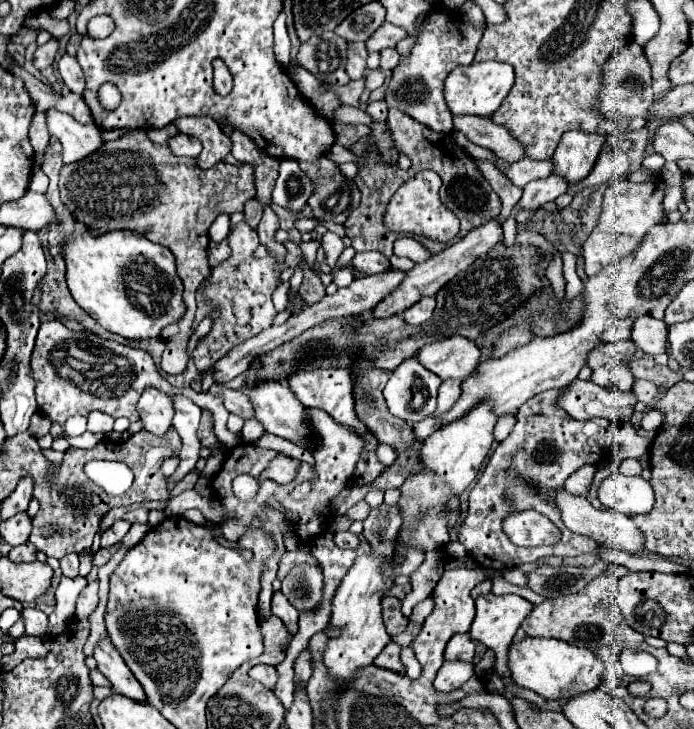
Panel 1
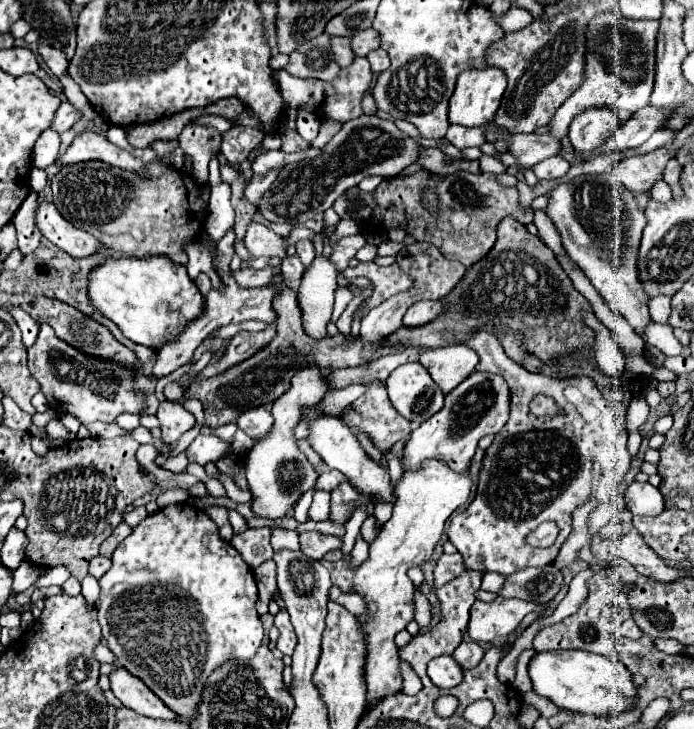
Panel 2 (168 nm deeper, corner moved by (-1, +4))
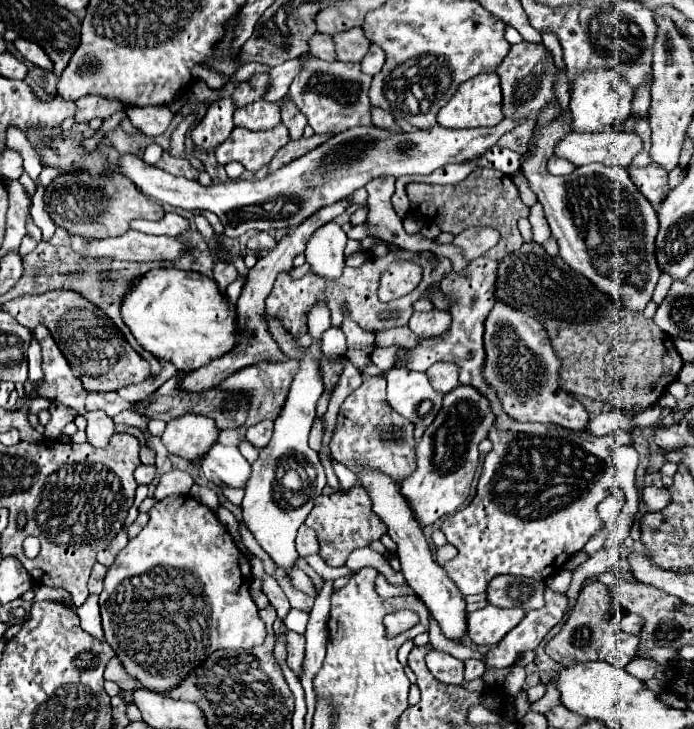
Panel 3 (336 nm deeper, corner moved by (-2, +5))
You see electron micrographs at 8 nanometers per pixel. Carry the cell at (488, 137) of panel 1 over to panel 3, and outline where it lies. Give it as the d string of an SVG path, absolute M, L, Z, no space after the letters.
M601 131L601 133L569 133L557 143L555 155L569 159L573 165L603 163L627 167L643 149L643 141L635 131Z

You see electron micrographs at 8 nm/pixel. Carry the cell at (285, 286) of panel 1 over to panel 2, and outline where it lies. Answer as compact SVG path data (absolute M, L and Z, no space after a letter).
M296 254L282 258L282 278L290 288L294 288L294 290L298 288L302 272L304 272L304 266Z

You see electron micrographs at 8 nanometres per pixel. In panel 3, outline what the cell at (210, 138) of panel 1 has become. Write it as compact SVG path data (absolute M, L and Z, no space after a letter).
M277 125L269 131L235 127L229 139L215 149L215 155L221 165L227 165L229 161L239 161L245 165L247 171L257 171L265 167L287 141L289 135L285 125Z

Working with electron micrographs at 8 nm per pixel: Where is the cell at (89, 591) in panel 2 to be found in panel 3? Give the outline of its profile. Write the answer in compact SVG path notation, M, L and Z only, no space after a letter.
M89 595L87 601L77 609L77 615L81 619L81 627L87 629L87 633L91 633L93 637L103 639L103 629L101 629L101 617L99 617L99 597L97 595Z

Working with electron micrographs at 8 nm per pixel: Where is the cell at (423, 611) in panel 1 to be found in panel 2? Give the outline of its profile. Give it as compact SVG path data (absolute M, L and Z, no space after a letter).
M442 554L442 558L438 560L436 568L434 568L434 584L436 588L444 586L446 582L458 578L464 572L464 562L462 556L456 554Z

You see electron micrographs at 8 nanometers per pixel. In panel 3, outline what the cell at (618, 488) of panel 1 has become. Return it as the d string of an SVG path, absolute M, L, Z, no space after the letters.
M655 485L645 487L645 489L641 491L641 499L643 499L643 505L645 505L647 513L661 511L661 509L665 509L665 507L669 505L669 501L671 501L667 489L665 489L665 487L655 487Z

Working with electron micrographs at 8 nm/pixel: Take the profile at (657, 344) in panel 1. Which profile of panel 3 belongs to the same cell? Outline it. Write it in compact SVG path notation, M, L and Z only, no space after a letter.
M555 119L539 131L535 153L523 163L523 173L537 193L545 209L547 223L559 243L559 257L591 279L605 295L621 299L631 313L641 313L651 301L653 289L661 275L655 261L655 235L659 229L653 205L631 183L625 167L609 167L591 163L577 167L567 177L553 177L547 173L547 159L553 155L555 143L571 131L571 119Z

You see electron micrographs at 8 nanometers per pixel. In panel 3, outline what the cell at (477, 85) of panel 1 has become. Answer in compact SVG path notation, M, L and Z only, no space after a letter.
M497 73L477 75L463 85L459 85L453 99L439 111L437 123L449 129L471 129L471 127L491 127L503 119L501 113L501 87Z

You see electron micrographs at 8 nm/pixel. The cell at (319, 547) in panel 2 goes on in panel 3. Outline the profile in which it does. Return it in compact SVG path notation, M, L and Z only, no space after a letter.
M303 525L299 527L299 533L297 533L297 551L301 557L309 557L313 553L319 553L319 541L317 541L317 535L311 527Z

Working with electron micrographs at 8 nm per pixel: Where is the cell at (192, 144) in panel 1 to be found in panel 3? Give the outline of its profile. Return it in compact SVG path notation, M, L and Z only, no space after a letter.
M221 99L213 103L207 115L191 129L191 141L197 151L215 151L233 131L233 111L235 103L231 99Z

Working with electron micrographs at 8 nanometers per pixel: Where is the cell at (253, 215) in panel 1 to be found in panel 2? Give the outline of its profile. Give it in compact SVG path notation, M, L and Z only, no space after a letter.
M270 170L270 172L264 174L264 176L254 174L252 180L250 180L250 184L248 184L246 190L244 190L246 200L252 202L252 204L258 204L258 200L262 200L262 196L264 196L264 192L270 188L270 184L278 178L278 172L280 172L280 170Z

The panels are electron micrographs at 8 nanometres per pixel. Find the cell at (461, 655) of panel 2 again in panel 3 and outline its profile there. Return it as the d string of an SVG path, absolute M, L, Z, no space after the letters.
M467 659L465 661L465 679L477 679L485 673L485 663L481 659Z

